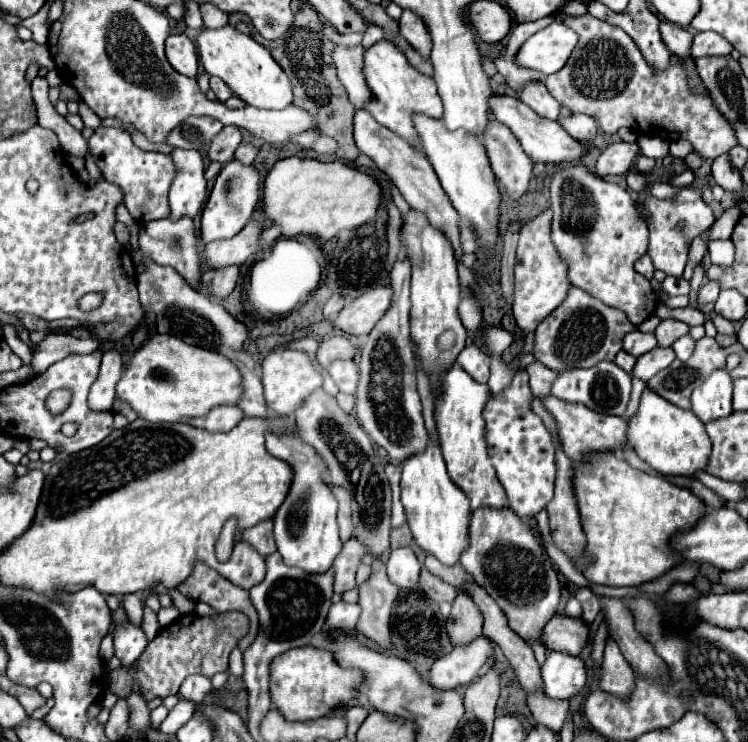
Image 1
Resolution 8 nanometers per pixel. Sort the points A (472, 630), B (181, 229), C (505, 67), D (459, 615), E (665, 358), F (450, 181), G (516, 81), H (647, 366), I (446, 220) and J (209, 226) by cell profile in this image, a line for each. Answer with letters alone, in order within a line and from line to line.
A D
B
C G
E H
F
I
J

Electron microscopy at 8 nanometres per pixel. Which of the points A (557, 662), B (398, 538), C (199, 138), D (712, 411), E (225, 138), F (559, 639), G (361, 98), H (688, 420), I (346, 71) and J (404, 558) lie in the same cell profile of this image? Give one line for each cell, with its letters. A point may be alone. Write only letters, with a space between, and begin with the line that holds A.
A
B
C
D
E
F
G I
H
J

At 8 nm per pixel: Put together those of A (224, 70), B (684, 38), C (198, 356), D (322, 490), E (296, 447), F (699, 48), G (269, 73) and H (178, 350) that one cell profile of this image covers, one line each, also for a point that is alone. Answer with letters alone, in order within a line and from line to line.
A G
B
C H
D E
F

